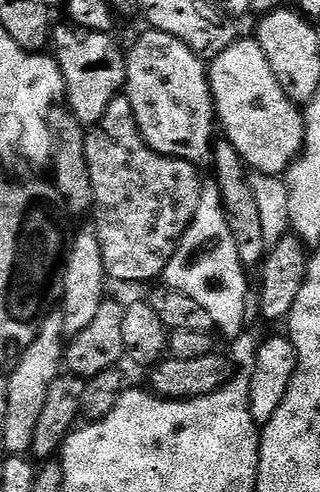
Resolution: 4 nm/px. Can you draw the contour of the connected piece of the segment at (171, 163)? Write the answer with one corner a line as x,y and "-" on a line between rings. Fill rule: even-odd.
125,95
116,96
107,105
103,118
86,134
86,158
88,175
92,175
92,228
100,239
100,255
104,255
104,271
111,282
152,281
163,276
177,251
178,244
194,222
204,188
199,166
190,161
158,154
145,142
138,130
136,115

